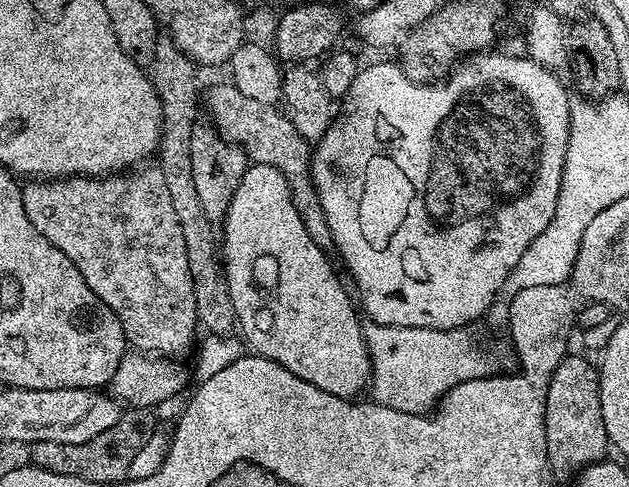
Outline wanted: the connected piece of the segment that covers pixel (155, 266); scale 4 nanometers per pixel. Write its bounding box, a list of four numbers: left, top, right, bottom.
[22,164,198,356]

